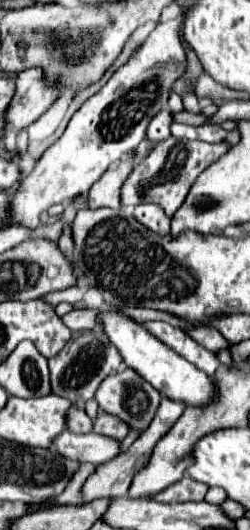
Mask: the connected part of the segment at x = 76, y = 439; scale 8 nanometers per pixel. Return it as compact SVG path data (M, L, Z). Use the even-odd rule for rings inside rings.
M64 430L60 436L54 438L52 446L60 456L66 456L76 462L90 462L90 464L106 464L120 452L120 442L110 440L106 436L98 436L94 432L88 434L74 434Z

